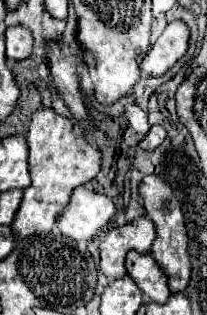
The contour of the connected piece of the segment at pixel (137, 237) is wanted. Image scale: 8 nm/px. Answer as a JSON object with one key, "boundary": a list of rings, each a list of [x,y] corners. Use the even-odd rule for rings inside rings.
{"boundary":[[[141,216],[133,222],[117,226],[107,232],[101,242],[101,262],[99,268],[109,280],[123,278],[125,272],[125,256],[129,250],[147,254],[155,240],[155,226],[149,216]]]}

